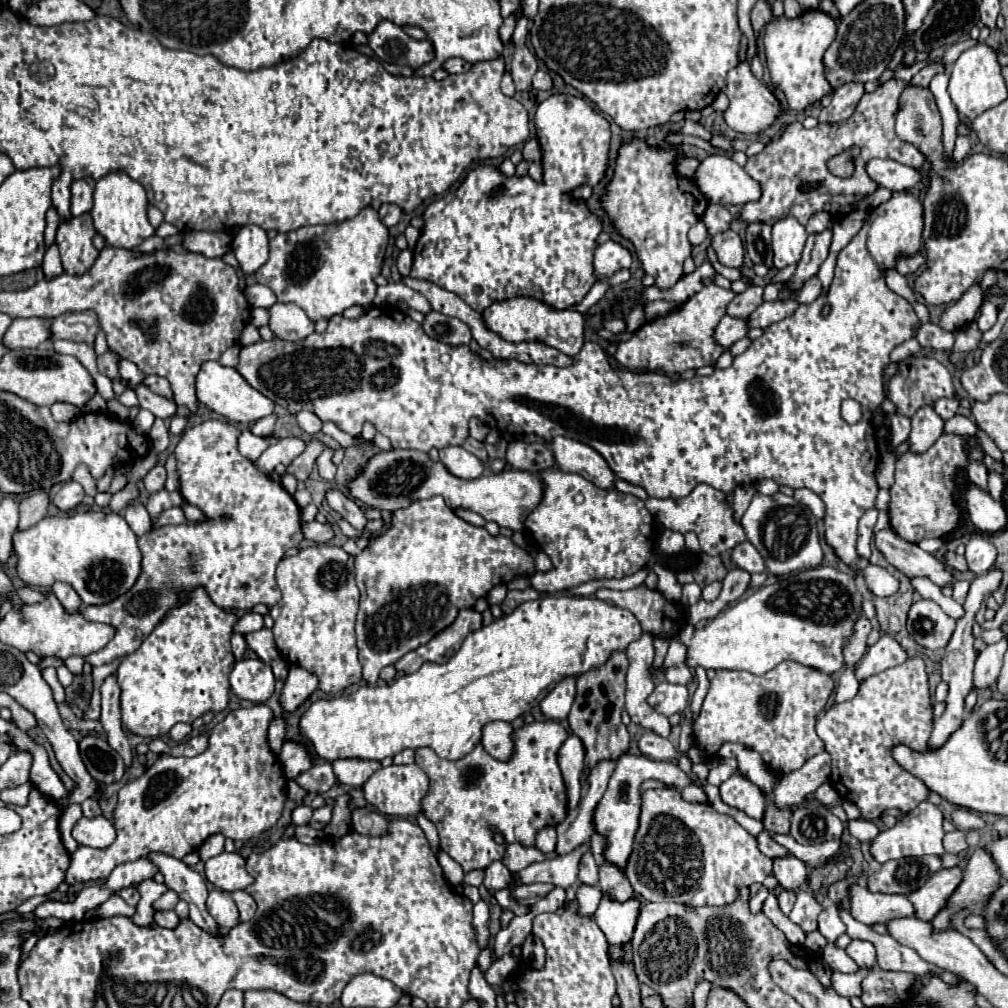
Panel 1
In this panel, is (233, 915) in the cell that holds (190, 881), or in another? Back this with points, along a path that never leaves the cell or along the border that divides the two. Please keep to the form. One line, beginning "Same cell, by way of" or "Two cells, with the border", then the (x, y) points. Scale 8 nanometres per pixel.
Two cells, with the border (209, 893), (206, 901), (206, 907), (209, 911), (209, 914), (211, 914), (211, 916), (217, 921), (217, 924), (219, 925), (221, 932)

